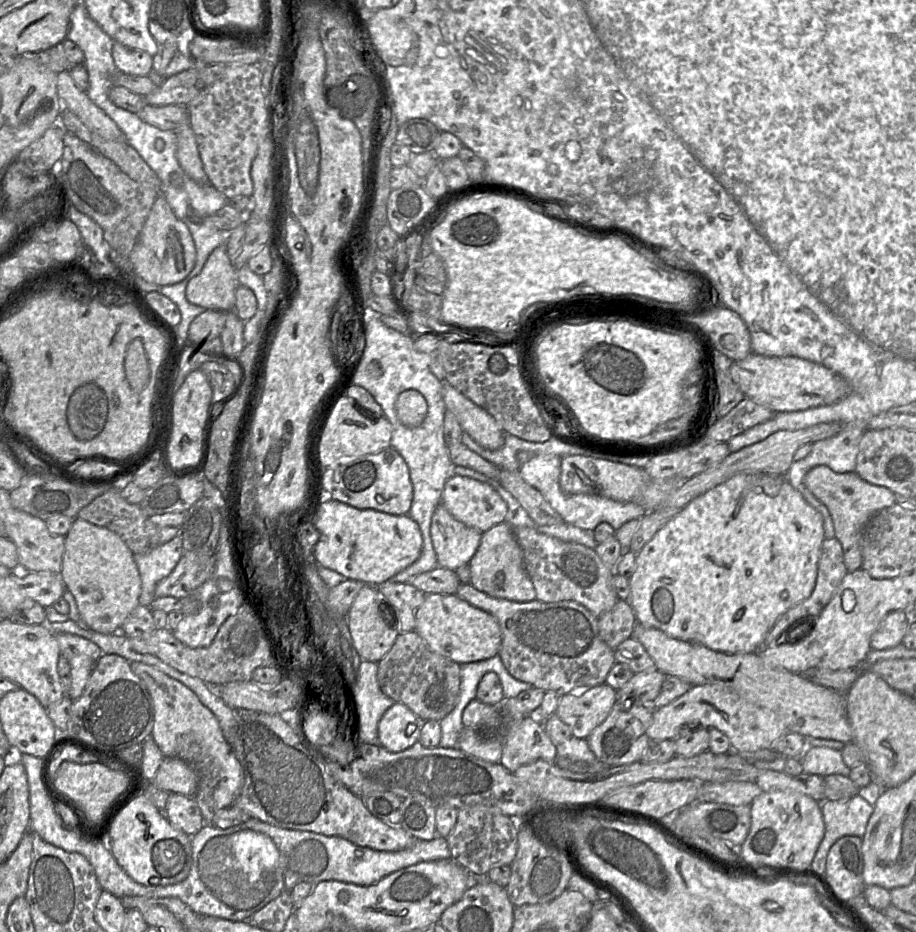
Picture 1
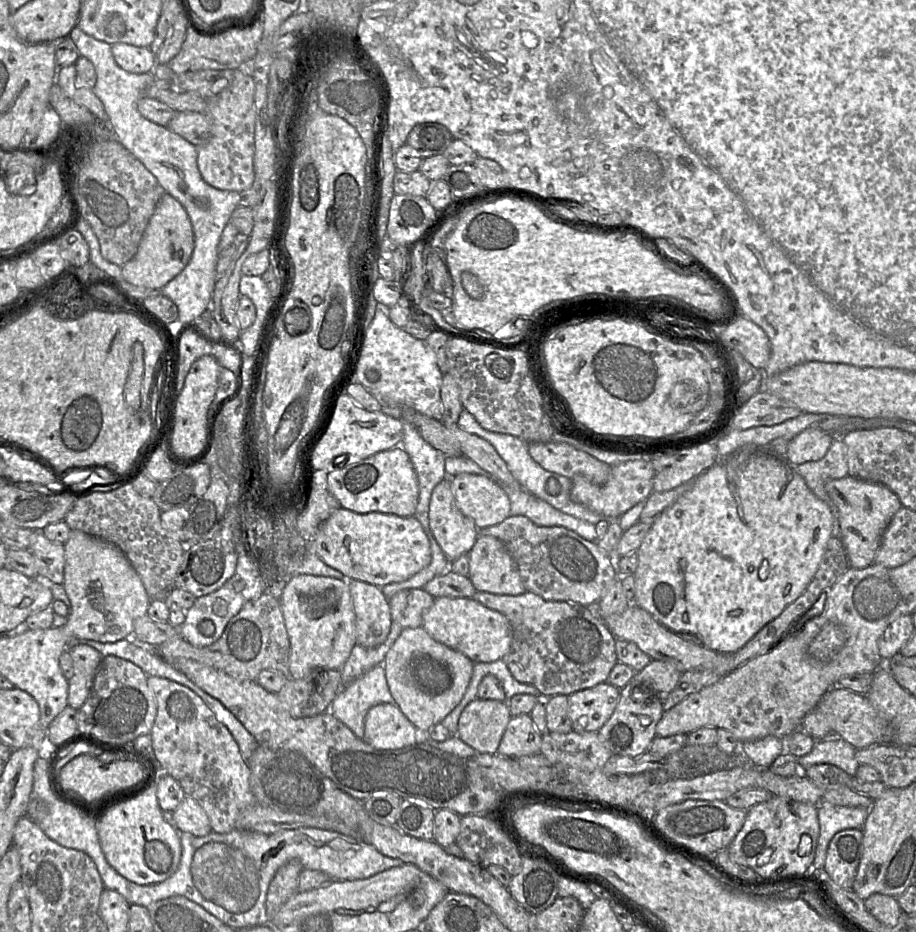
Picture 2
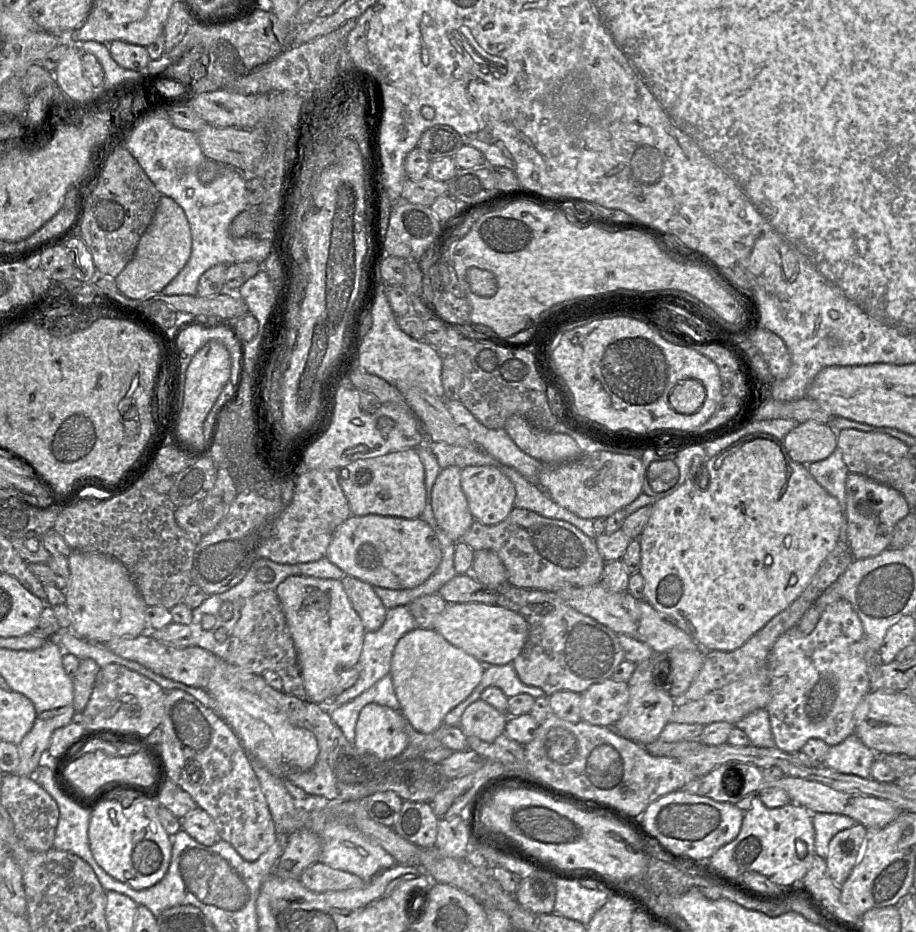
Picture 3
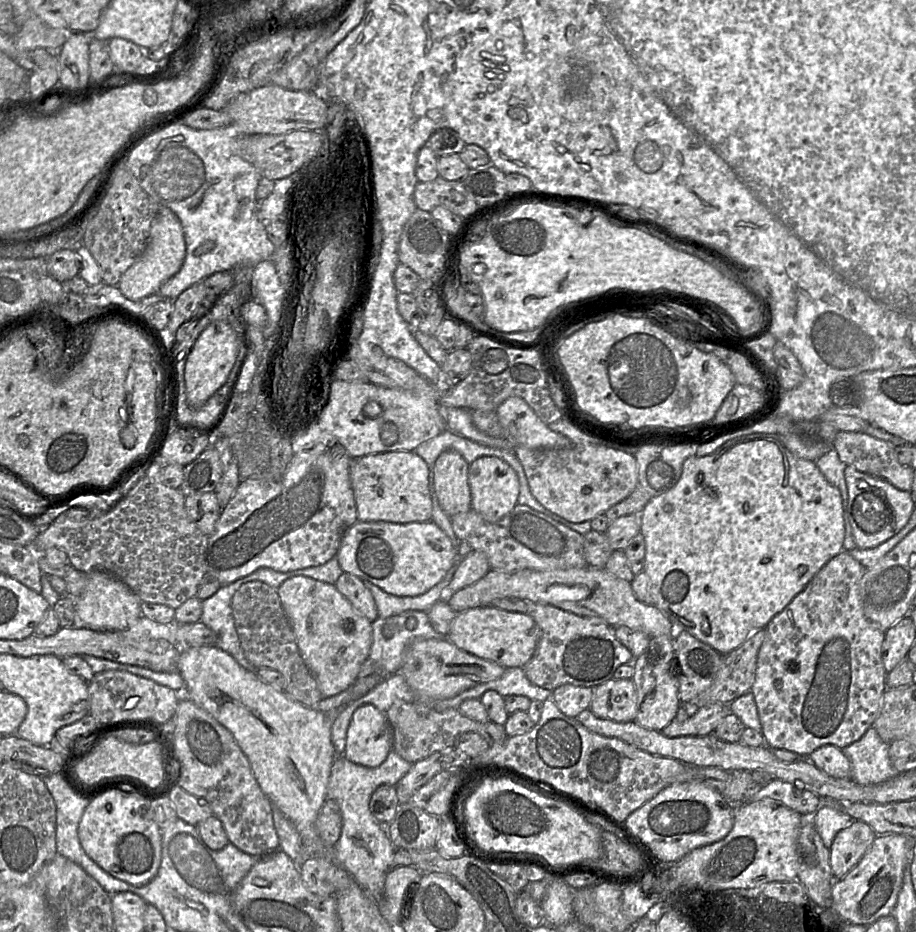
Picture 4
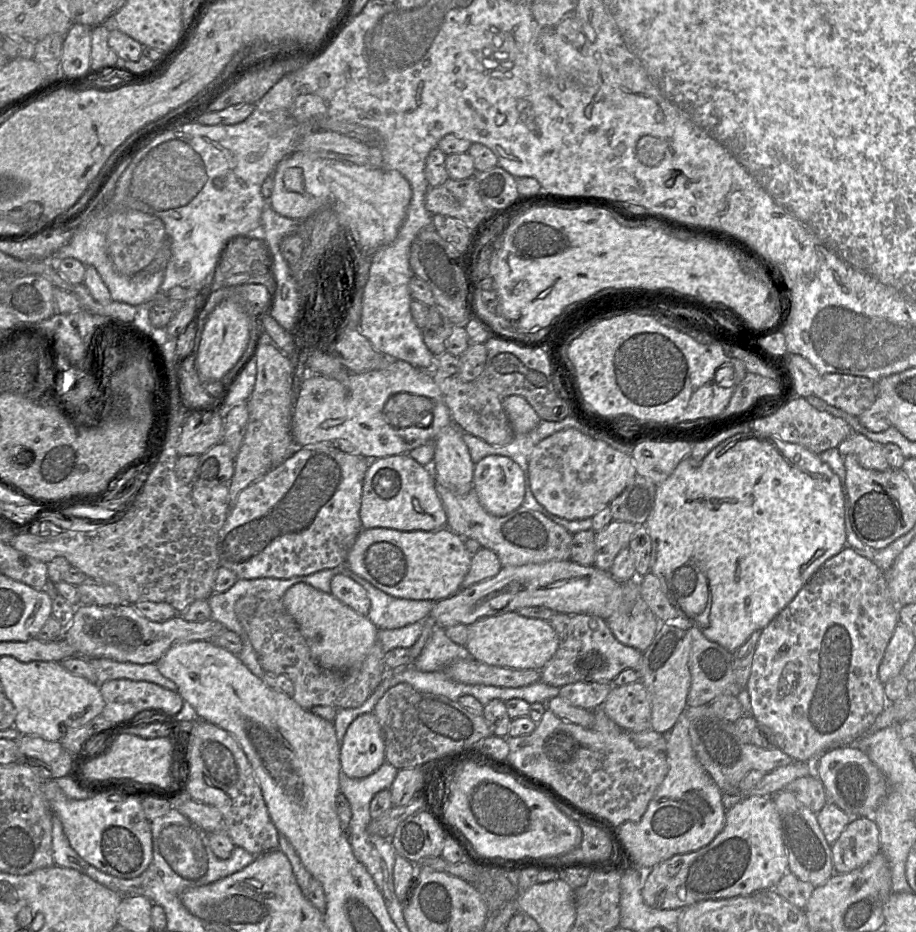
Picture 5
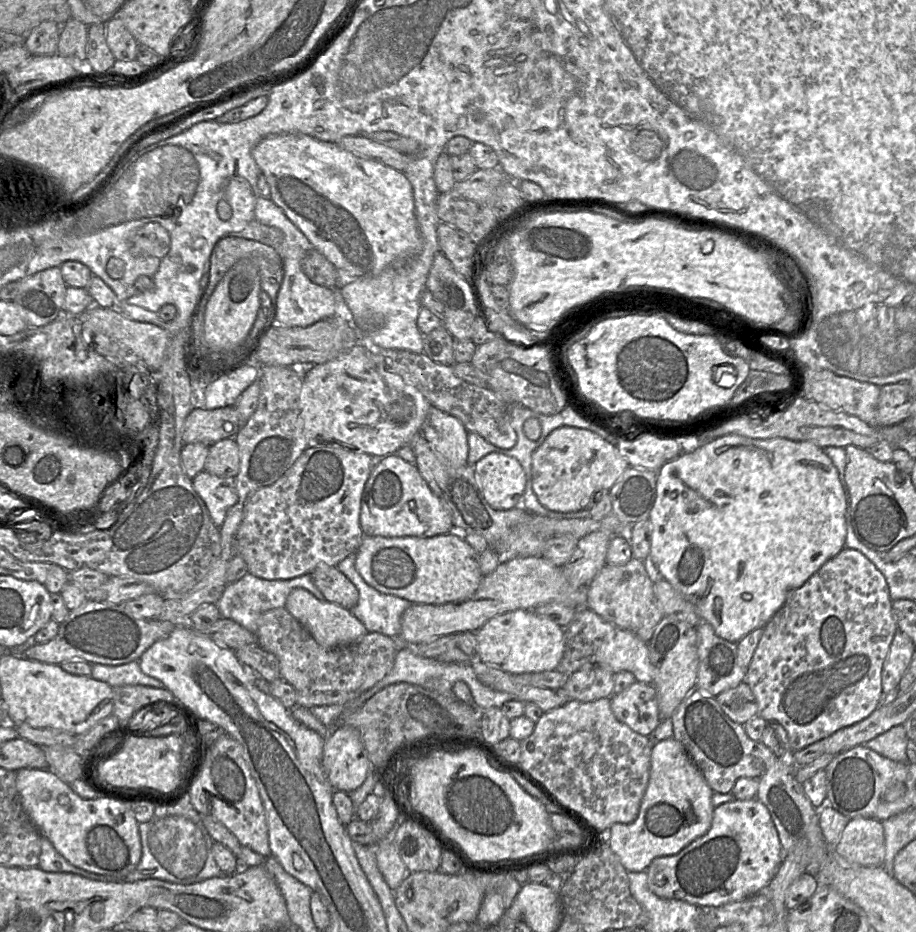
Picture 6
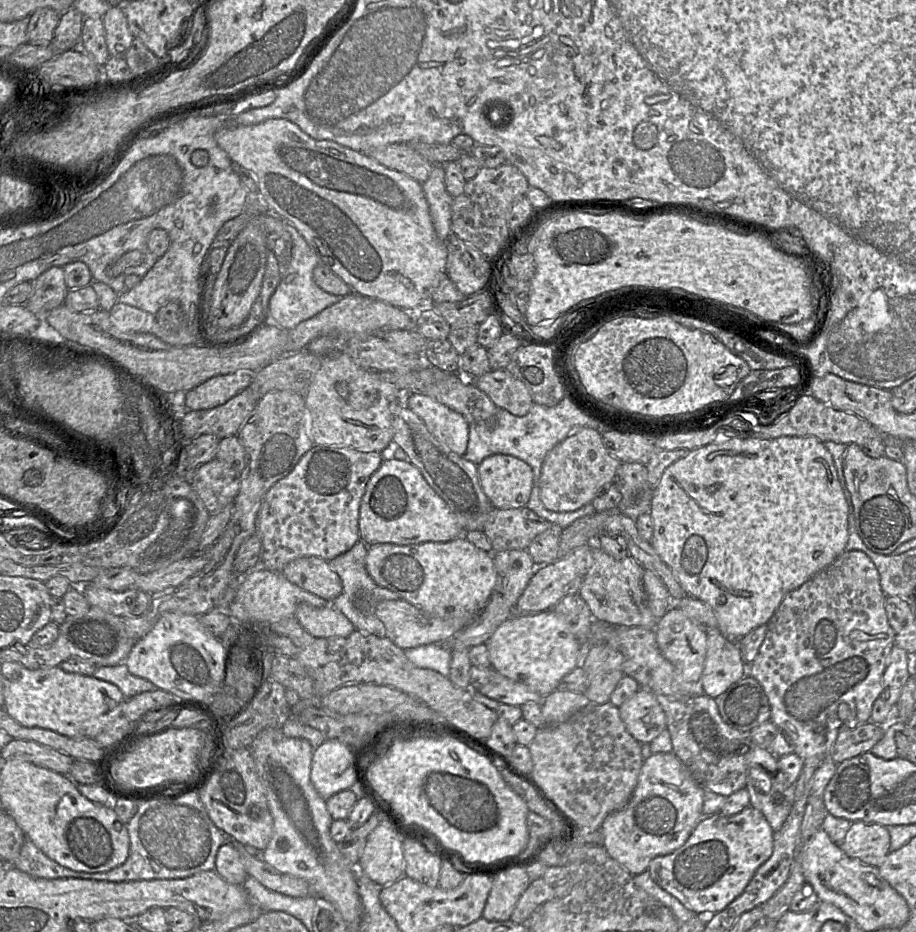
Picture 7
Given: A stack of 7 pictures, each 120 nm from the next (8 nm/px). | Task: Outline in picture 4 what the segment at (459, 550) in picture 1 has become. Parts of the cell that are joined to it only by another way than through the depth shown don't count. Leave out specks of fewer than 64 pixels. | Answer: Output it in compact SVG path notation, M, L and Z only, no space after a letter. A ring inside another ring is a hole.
M455 450L442 452L432 466L435 493L441 508L449 517L472 509L469 466Z

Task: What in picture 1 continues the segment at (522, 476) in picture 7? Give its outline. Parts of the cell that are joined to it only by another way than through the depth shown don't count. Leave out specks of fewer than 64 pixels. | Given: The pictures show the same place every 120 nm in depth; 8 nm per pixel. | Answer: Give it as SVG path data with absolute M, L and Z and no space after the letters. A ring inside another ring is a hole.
M461 475L450 477L441 504L459 521L484 533L505 522L507 503L489 484Z

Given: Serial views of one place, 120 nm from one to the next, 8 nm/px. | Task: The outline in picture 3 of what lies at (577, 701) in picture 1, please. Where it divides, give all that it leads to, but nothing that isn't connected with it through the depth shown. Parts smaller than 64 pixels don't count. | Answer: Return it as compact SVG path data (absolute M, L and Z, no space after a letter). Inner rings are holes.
M610 678L591 685L580 695L581 720L594 726L612 727L626 710L629 687L627 682Z

